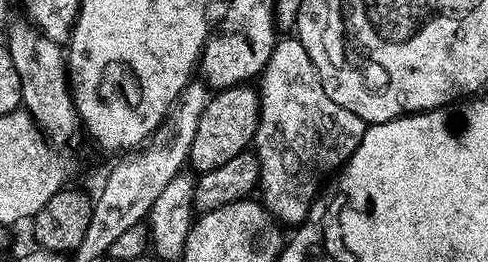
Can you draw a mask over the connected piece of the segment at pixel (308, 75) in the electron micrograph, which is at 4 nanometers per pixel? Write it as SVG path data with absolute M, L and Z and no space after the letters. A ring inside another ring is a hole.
M293 35L282 36L271 51L271 59L259 78L259 96L259 127L253 136L253 145L261 168L259 197L269 214L282 226L296 227L304 221L313 202L322 192L326 184L325 177L332 178L359 147L367 123L359 119L359 115L347 111L347 107L339 107L339 103L335 103L335 99L331 99L327 91L323 91L323 83L315 71L311 55L307 55L303 43Z

